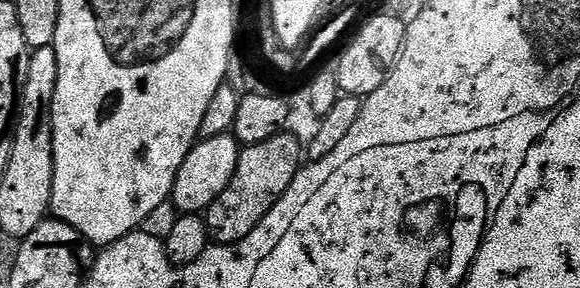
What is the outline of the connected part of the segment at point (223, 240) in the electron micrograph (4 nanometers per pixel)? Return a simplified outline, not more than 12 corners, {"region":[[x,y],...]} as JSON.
{"region":[[289,130],[244,145],[203,213],[213,244],[263,222],[302,166]]}

